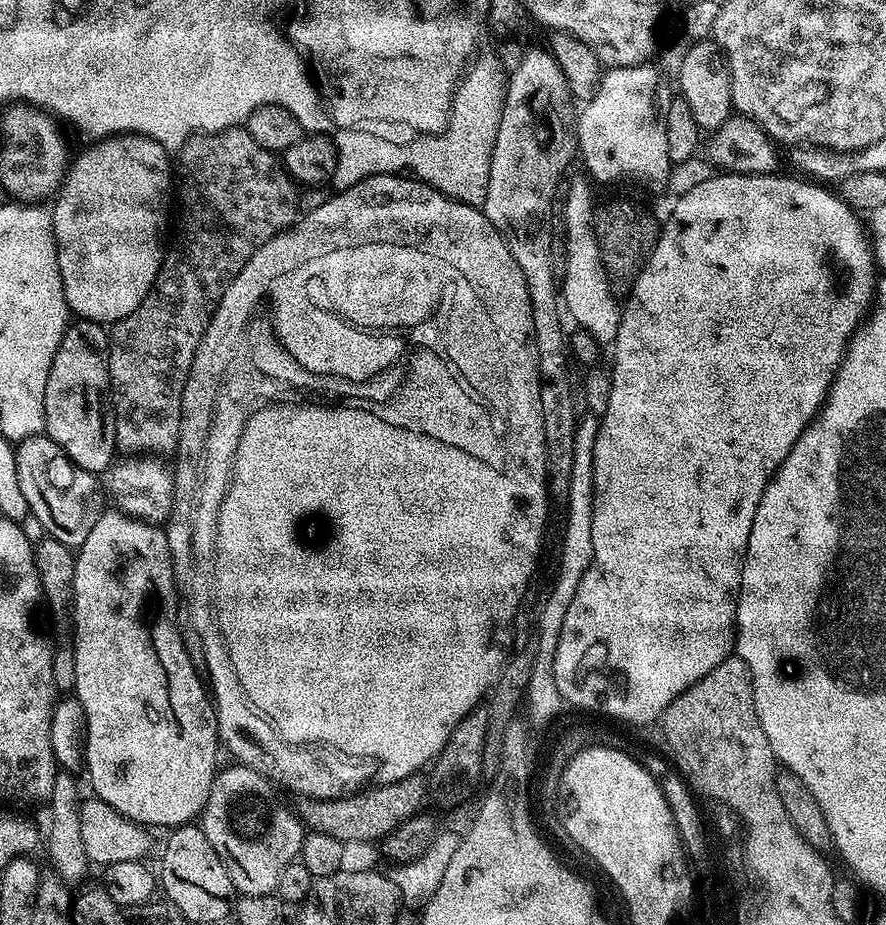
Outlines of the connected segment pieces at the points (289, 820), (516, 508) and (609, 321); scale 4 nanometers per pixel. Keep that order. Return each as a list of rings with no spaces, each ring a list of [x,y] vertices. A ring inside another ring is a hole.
[[[244,764],[231,767],[221,767],[212,777],[202,827],[214,854],[222,858],[233,889],[246,896],[270,896],[280,887],[282,870],[299,857],[306,829],[289,807],[276,801],[277,793],[266,777]]]
[[[385,174],[385,175],[382,175],[382,176],[368,176],[368,177],[367,177],[367,178],[365,178],[365,179],[364,179],[364,180],[363,180],[363,181],[362,181],[362,182],[358,182],[358,183],[357,183],[357,184],[355,184],[355,185],[354,185],[354,186],[350,186],[350,187],[349,187],[349,188],[341,188],[341,189],[339,189],[339,191],[337,191],[337,192],[336,192],[336,193],[335,193],[335,194],[332,194],[332,195],[329,195],[329,198],[328,198],[328,200],[327,200],[327,201],[326,201],[326,202],[322,202],[322,206],[318,206],[318,210],[314,210],[314,211],[313,211],[313,212],[305,212],[305,213],[303,213],[303,215],[301,215],[301,216],[300,216],[300,217],[299,217],[299,219],[297,219],[297,221],[296,221],[296,223],[295,223],[295,224],[293,224],[293,225],[292,225],[292,227],[291,227],[291,228],[285,228],[285,229],[284,229],[284,231],[283,231],[283,232],[280,232],[280,233],[278,233],[278,234],[277,234],[277,235],[276,235],[276,236],[275,236],[275,237],[274,237],[274,238],[270,238],[270,242],[266,242],[266,243],[265,243],[265,244],[263,244],[263,246],[261,246],[261,248],[260,248],[260,249],[258,249],[258,251],[256,251],[256,252],[255,252],[255,254],[254,254],[254,255],[252,255],[252,256],[251,256],[251,258],[249,258],[249,259],[248,259],[248,261],[247,261],[247,262],[246,262],[246,266],[242,266],[242,270],[241,270],[241,271],[240,271],[240,272],[239,272],[239,273],[238,273],[238,275],[236,275],[236,277],[235,277],[235,278],[234,278],[234,279],[233,279],[233,280],[231,280],[231,282],[230,282],[230,283],[228,283],[228,289],[226,289],[226,291],[225,291],[225,292],[224,292],[224,293],[223,293],[223,294],[222,294],[222,298],[221,298],[221,299],[220,299],[220,305],[218,305],[218,307],[217,307],[217,308],[216,308],[216,313],[214,313],[214,315],[213,315],[213,316],[212,316],[212,321],[210,321],[210,322],[209,322],[209,324],[208,324],[208,328],[207,328],[207,330],[205,330],[205,331],[204,331],[204,337],[202,337],[202,338],[201,338],[201,339],[200,339],[200,345],[199,345],[199,346],[198,346],[198,350],[197,350],[197,351],[196,351],[196,357],[195,357],[195,358],[194,358],[194,362],[193,362],[193,363],[192,363],[192,369],[191,369],[191,370],[190,370],[190,374],[189,374],[189,376],[190,376],[190,377],[191,377],[191,378],[192,378],[192,384],[186,384],[186,385],[188,385],[188,392],[200,392],[200,396],[204,396],[204,400],[212,400],[212,399],[213,399],[213,398],[214,398],[214,397],[213,397],[213,387],[215,387],[215,388],[216,388],[216,397],[215,397],[215,398],[214,398],[214,399],[215,399],[215,400],[220,400],[220,410],[218,410],[218,408],[212,408],[212,412],[208,412],[208,418],[204,418],[204,422],[202,422],[202,424],[192,424],[192,436],[184,436],[184,426],[182,426],[182,454],[180,454],[180,462],[178,462],[178,486],[176,486],[176,496],[178,496],[178,502],[176,502],[176,512],[174,512],[174,522],[172,522],[172,538],[192,538],[192,536],[194,536],[194,532],[196,532],[196,530],[194,530],[194,528],[192,528],[192,524],[190,524],[190,522],[192,522],[192,520],[190,520],[190,514],[192,514],[192,512],[190,512],[190,508],[196,508],[196,494],[198,494],[198,484],[200,484],[200,482],[202,482],[202,486],[204,486],[204,484],[208,484],[208,482],[212,482],[212,472],[210,472],[210,470],[216,470],[216,468],[217,468],[217,467],[218,467],[218,470],[216,470],[216,472],[214,472],[214,484],[218,484],[218,486],[222,486],[222,482],[226,482],[226,484],[228,484],[228,480],[229,480],[229,475],[228,475],[228,473],[229,473],[229,467],[228,467],[228,466],[227,466],[227,464],[226,464],[226,463],[224,463],[224,464],[219,464],[219,463],[218,463],[218,461],[217,461],[217,460],[214,460],[214,455],[213,455],[213,454],[208,454],[208,452],[202,452],[202,450],[200,450],[200,448],[204,448],[204,446],[206,446],[206,444],[208,444],[208,442],[210,442],[210,438],[208,438],[208,434],[210,434],[210,432],[220,432],[220,430],[218,430],[218,428],[222,428],[222,432],[224,432],[224,433],[226,433],[226,434],[222,434],[222,436],[220,436],[220,438],[224,438],[224,442],[222,442],[222,444],[224,444],[224,448],[226,448],[226,444],[230,444],[230,440],[228,440],[228,438],[230,438],[230,435],[228,435],[228,433],[229,433],[229,432],[232,432],[232,449],[234,449],[234,448],[236,448],[236,447],[237,447],[237,446],[238,446],[238,447],[239,447],[239,448],[240,448],[240,460],[236,460],[236,484],[232,484],[232,489],[230,489],[230,495],[228,495],[228,497],[227,497],[227,499],[228,499],[228,502],[227,502],[227,503],[226,503],[226,504],[223,504],[223,505],[222,505],[222,514],[221,514],[221,515],[220,515],[220,544],[219,544],[219,547],[218,547],[218,553],[220,553],[220,584],[219,584],[219,585],[218,585],[218,586],[217,586],[217,588],[216,588],[216,612],[217,612],[217,614],[219,614],[219,615],[220,615],[220,624],[221,624],[221,626],[222,626],[222,631],[223,631],[223,632],[224,632],[224,633],[225,633],[225,634],[226,634],[226,635],[228,635],[228,648],[229,648],[229,649],[230,649],[230,652],[229,652],[229,653],[228,653],[228,655],[227,655],[227,656],[226,656],[226,660],[227,660],[227,662],[228,662],[228,661],[229,661],[229,662],[230,662],[230,663],[232,663],[232,668],[230,668],[230,672],[231,672],[231,675],[233,675],[233,676],[236,676],[236,677],[237,677],[237,678],[238,678],[238,682],[239,682],[239,683],[240,683],[240,685],[241,685],[241,686],[242,686],[242,690],[243,690],[243,691],[244,691],[244,698],[245,698],[245,700],[247,700],[247,701],[248,701],[248,703],[249,703],[249,704],[251,704],[251,705],[252,705],[252,707],[253,707],[253,708],[255,708],[255,709],[256,709],[256,711],[257,711],[257,712],[259,712],[259,713],[260,713],[260,715],[261,715],[261,716],[263,716],[263,717],[264,717],[264,719],[265,719],[265,720],[267,720],[267,721],[268,721],[268,723],[269,723],[269,724],[271,724],[271,725],[272,725],[272,727],[273,727],[273,728],[275,728],[275,729],[276,729],[276,731],[277,731],[277,732],[279,732],[279,733],[280,733],[280,735],[281,735],[281,736],[282,736],[282,737],[283,737],[283,738],[284,738],[284,740],[286,740],[286,741],[288,741],[288,742],[319,742],[319,743],[320,743],[320,744],[321,744],[321,745],[324,745],[324,746],[325,746],[325,747],[335,747],[335,746],[338,746],[338,745],[340,745],[340,744],[339,744],[339,743],[340,743],[340,742],[341,742],[341,741],[342,741],[342,744],[343,744],[343,746],[342,746],[342,745],[341,745],[341,747],[342,747],[342,752],[343,752],[343,755],[345,755],[345,756],[347,756],[347,757],[349,757],[349,758],[361,758],[361,757],[360,757],[360,756],[369,756],[369,758],[370,758],[370,759],[372,759],[372,760],[377,760],[377,762],[378,762],[378,763],[380,763],[380,776],[381,776],[381,777],[380,777],[380,778],[379,778],[379,779],[380,779],[380,780],[381,780],[381,781],[384,781],[384,782],[392,782],[392,783],[397,783],[397,782],[399,782],[399,780],[407,780],[407,779],[409,779],[409,778],[412,778],[412,777],[415,777],[415,776],[416,776],[416,775],[417,775],[417,773],[416,773],[416,771],[418,771],[418,770],[419,770],[419,768],[420,768],[420,767],[422,767],[422,766],[423,766],[423,764],[425,764],[425,766],[428,766],[428,765],[431,765],[431,764],[432,764],[432,763],[433,763],[433,761],[435,761],[435,759],[436,759],[436,757],[437,757],[437,756],[439,756],[439,754],[440,754],[440,752],[441,752],[441,750],[443,750],[443,748],[444,748],[444,747],[445,747],[445,746],[446,746],[446,742],[447,742],[447,741],[448,741],[448,739],[449,739],[449,738],[451,738],[451,737],[452,737],[452,732],[453,732],[453,730],[454,730],[454,729],[455,729],[455,728],[456,728],[456,727],[457,727],[457,726],[458,726],[458,722],[462,722],[462,718],[466,718],[466,717],[467,717],[467,716],[468,716],[468,715],[470,715],[470,714],[471,714],[471,712],[473,712],[473,710],[475,710],[475,708],[476,708],[476,707],[477,707],[477,706],[478,706],[478,705],[479,705],[479,704],[480,704],[480,703],[481,703],[481,701],[480,701],[480,699],[482,699],[482,698],[483,698],[483,696],[484,696],[484,695],[486,695],[486,694],[487,694],[487,692],[488,692],[488,691],[490,691],[490,692],[489,692],[489,693],[491,693],[491,692],[492,692],[492,691],[493,691],[493,688],[494,688],[494,685],[495,685],[495,684],[496,684],[496,683],[497,683],[497,681],[499,681],[499,679],[500,679],[500,677],[501,677],[501,675],[502,675],[502,673],[503,673],[503,671],[504,671],[504,669],[505,669],[505,667],[506,667],[506,661],[507,661],[507,660],[508,660],[508,659],[509,659],[509,656],[510,656],[510,653],[508,653],[508,631],[510,631],[510,630],[511,630],[511,628],[512,628],[512,619],[514,619],[514,618],[515,618],[515,616],[516,616],[516,611],[518,611],[518,610],[519,610],[519,608],[520,608],[520,603],[522,603],[522,602],[523,602],[523,600],[524,600],[524,591],[526,591],[526,590],[527,590],[527,588],[528,588],[528,583],[530,583],[530,582],[531,582],[531,580],[532,580],[532,575],[534,575],[534,574],[535,574],[535,572],[536,572],[536,559],[538,559],[538,558],[539,558],[539,556],[540,556],[540,547],[542,547],[542,546],[543,546],[543,544],[544,544],[544,496],[545,496],[545,497],[546,497],[546,473],[547,473],[547,471],[548,471],[548,459],[547,459],[547,458],[546,458],[546,442],[545,442],[545,441],[544,441],[544,426],[543,426],[543,420],[542,420],[542,403],[541,403],[541,399],[540,399],[540,397],[539,397],[539,384],[540,384],[540,382],[539,382],[539,368],[538,368],[538,351],[537,351],[537,350],[535,350],[535,338],[534,338],[534,323],[533,323],[533,319],[532,319],[532,318],[531,318],[531,308],[530,308],[530,297],[529,297],[529,295],[528,295],[528,294],[527,294],[527,290],[526,290],[526,278],[522,278],[522,270],[521,270],[521,268],[519,268],[519,266],[518,266],[518,262],[514,262],[514,254],[510,254],[510,246],[506,246],[506,242],[505,242],[505,241],[504,241],[504,239],[503,239],[503,238],[502,238],[502,234],[501,234],[501,233],[500,233],[500,232],[499,232],[499,231],[498,231],[498,230],[497,230],[497,228],[495,228],[495,227],[494,227],[494,226],[493,226],[493,224],[491,224],[491,222],[489,222],[489,220],[487,220],[487,219],[486,219],[486,217],[485,217],[485,216],[484,216],[484,214],[483,214],[483,211],[481,211],[481,209],[479,209],[479,208],[475,208],[475,207],[474,207],[474,206],[470,206],[470,205],[469,205],[469,204],[461,204],[461,203],[460,203],[460,201],[459,201],[459,200],[451,200],[451,198],[449,198],[449,197],[448,197],[448,196],[444,196],[444,195],[442,195],[442,193],[440,193],[440,192],[439,192],[439,190],[437,190],[437,188],[431,188],[431,186],[430,186],[430,185],[429,185],[429,184],[425,184],[425,183],[424,183],[424,181],[422,181],[422,180],[417,180],[417,179],[415,179],[415,178],[409,178],[409,177],[408,177],[408,176],[407,176],[407,175],[404,175],[404,174]],[[212,352],[216,352],[216,356],[220,356],[220,352],[228,352],[228,368],[232,368],[232,364],[236,364],[236,360],[252,360],[252,364],[248,364],[248,368],[256,368],[256,372],[260,372],[260,384],[256,384],[256,388],[254,388],[254,386],[252,386],[252,384],[244,384],[244,380],[232,380],[232,376],[228,376],[228,380],[217,380],[217,381],[215,381],[215,382],[214,382],[214,381],[213,381],[213,380],[212,380]],[[241,424],[248,424],[248,428],[244,428],[244,430],[243,430],[243,432],[244,432],[244,437],[243,437],[243,438],[241,438],[241,439],[240,439],[240,432],[241,432],[241,427],[240,427],[240,425],[241,425]]]
[[[583,175],[580,176],[573,178],[572,185],[568,188],[568,194],[563,197],[565,202],[563,233],[565,272],[562,285],[562,304],[567,315],[569,312],[580,323],[577,325],[583,331],[594,334],[598,343],[608,346],[615,341],[618,334],[622,308],[617,297],[612,295],[608,285],[598,250],[598,238],[592,225],[594,199],[592,200],[591,186],[593,187],[593,185]]]

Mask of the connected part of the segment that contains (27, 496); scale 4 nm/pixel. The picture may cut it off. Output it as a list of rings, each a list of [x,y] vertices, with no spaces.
[[[46,434],[31,436],[19,441],[15,445],[14,451],[18,470],[18,486],[22,486],[22,498],[30,516],[32,512],[33,518],[48,531],[45,533],[51,539],[62,542],[70,549],[79,549],[80,544],[86,542],[86,534],[90,534],[90,530],[94,530],[94,522],[98,522],[98,518],[106,510],[106,496],[102,491],[101,481],[99,484],[96,481],[99,479],[93,473],[78,467]]]

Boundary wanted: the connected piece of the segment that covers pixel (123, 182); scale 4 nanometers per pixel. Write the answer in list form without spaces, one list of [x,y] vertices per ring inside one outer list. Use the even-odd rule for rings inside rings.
[[[117,134],[107,138],[97,139],[80,157],[71,161],[70,167],[65,175],[64,182],[60,186],[58,195],[55,197],[56,205],[52,208],[50,215],[50,227],[56,236],[56,261],[58,270],[62,274],[62,286],[64,297],[69,309],[79,319],[92,320],[96,324],[111,326],[118,320],[124,320],[136,309],[146,298],[146,294],[152,289],[152,283],[156,281],[156,275],[160,273],[160,266],[166,255],[166,243],[164,244],[164,227],[168,224],[168,195],[174,192],[174,164],[170,159],[169,149],[162,147],[148,136],[137,136],[135,134]]]

